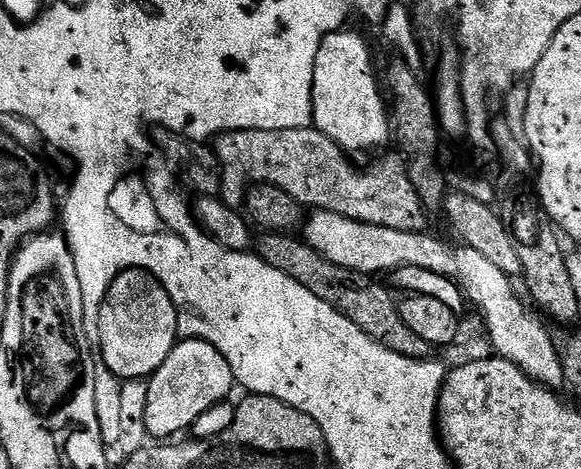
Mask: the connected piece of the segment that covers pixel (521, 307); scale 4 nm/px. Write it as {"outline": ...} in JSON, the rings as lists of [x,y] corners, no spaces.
{"outline":[[[312,211],[309,216],[302,227],[302,238],[326,261],[330,261],[334,265],[342,265],[342,269],[350,269],[373,277],[379,276],[379,271],[391,273],[403,267],[413,267],[414,269],[428,269],[430,273],[452,279],[464,292],[464,296],[471,306],[473,303],[480,310],[480,315],[484,318],[485,325],[488,326],[488,339],[492,342],[493,349],[496,350],[493,352],[499,358],[518,365],[518,369],[525,371],[532,382],[540,384],[541,387],[560,389],[565,386],[558,343],[552,340],[551,333],[544,328],[545,322],[533,310],[530,310],[527,302],[524,304],[516,296],[510,276],[498,269],[488,258],[482,257],[477,250],[465,245],[457,245],[458,247],[452,248],[442,240],[435,239],[432,233],[402,233],[402,229],[382,229],[378,225],[359,223],[350,217],[342,217],[338,213],[329,211]]]}

